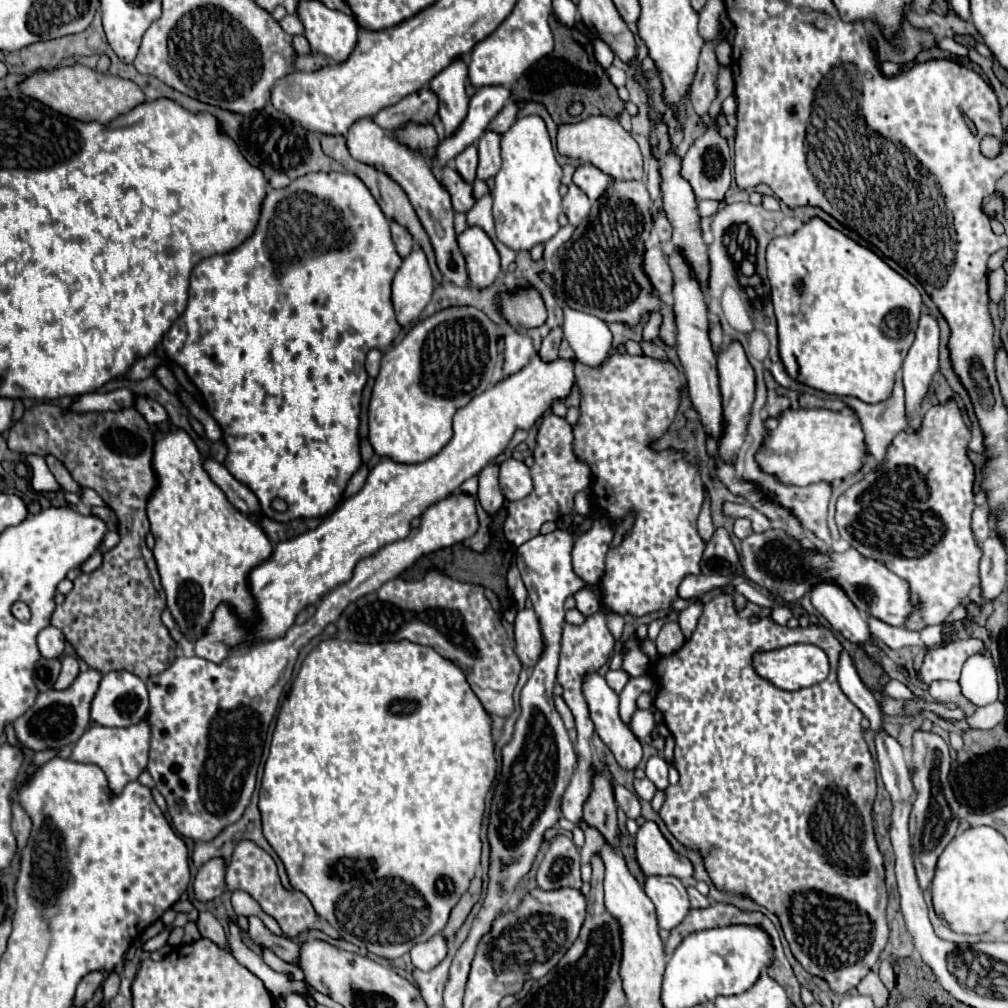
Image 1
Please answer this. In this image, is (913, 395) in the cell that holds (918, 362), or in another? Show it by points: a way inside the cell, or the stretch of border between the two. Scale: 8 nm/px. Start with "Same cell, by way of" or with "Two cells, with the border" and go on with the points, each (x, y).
Same cell, by way of (914, 379)

